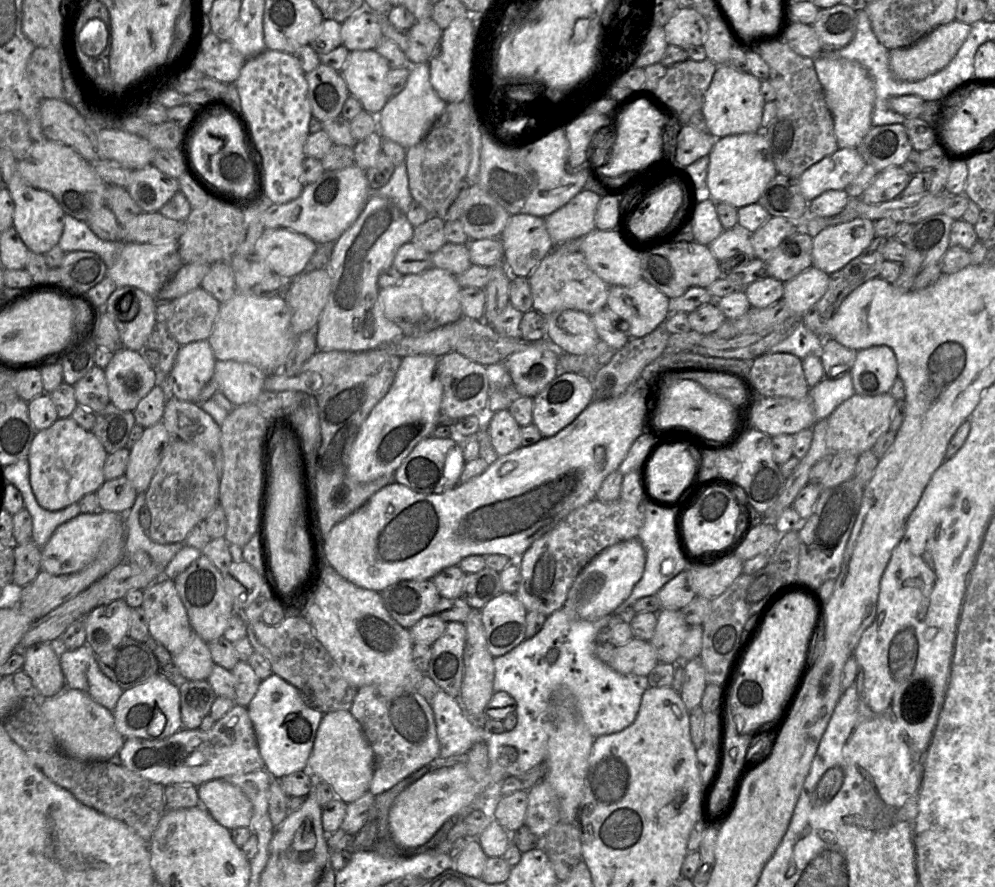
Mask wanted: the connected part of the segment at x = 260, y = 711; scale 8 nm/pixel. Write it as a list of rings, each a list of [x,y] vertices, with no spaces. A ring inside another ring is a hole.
[[[274,673],[261,681],[247,710],[265,763],[264,768],[270,776],[281,779],[304,770],[324,714],[308,705],[295,686]]]

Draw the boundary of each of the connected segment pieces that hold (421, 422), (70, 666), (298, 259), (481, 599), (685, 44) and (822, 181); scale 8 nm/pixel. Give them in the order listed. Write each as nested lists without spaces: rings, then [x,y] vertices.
[[[409,355],[402,358],[394,382],[362,425],[348,455],[348,472],[358,482],[370,482],[394,474],[423,439],[431,436],[441,414],[443,387],[436,375],[438,358]]]
[[[88,643],[75,650],[61,650],[60,664],[66,688],[83,691],[100,705],[114,710],[124,690],[101,671],[97,655]]]
[[[265,229],[256,242],[255,253],[285,279],[300,275],[317,248],[309,237],[288,229]]]
[[[485,567],[477,573],[466,574],[461,598],[473,609],[481,610],[502,592],[500,573]]]
[[[691,7],[679,8],[664,26],[668,45],[684,49],[704,44],[708,19]]]
[[[839,148],[800,175],[801,192],[810,202],[828,190],[845,190],[865,166],[857,148]]]

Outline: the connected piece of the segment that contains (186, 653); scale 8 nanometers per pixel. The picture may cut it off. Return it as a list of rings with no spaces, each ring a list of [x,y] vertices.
[[[195,633],[184,649],[172,656],[173,663],[187,680],[207,680],[215,665],[208,644]]]

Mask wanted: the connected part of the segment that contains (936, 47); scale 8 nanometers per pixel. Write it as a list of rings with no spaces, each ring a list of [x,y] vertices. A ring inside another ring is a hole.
[[[954,20],[936,27],[908,47],[890,50],[889,65],[893,75],[902,81],[918,81],[940,71],[956,56],[970,30],[970,24]]]

